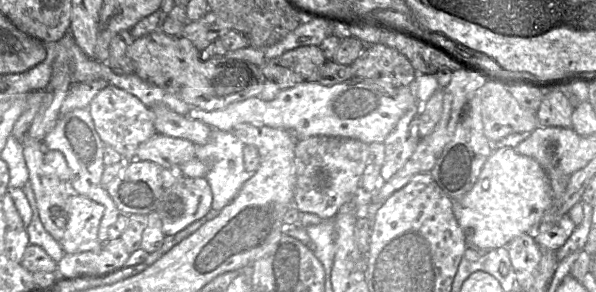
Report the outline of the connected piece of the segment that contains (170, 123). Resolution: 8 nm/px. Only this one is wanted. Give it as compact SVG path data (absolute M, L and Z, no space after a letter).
M166 106L152 108L155 118L156 132L169 136L186 139L195 145L204 145L208 142L211 127L189 118L187 115L178 114Z

